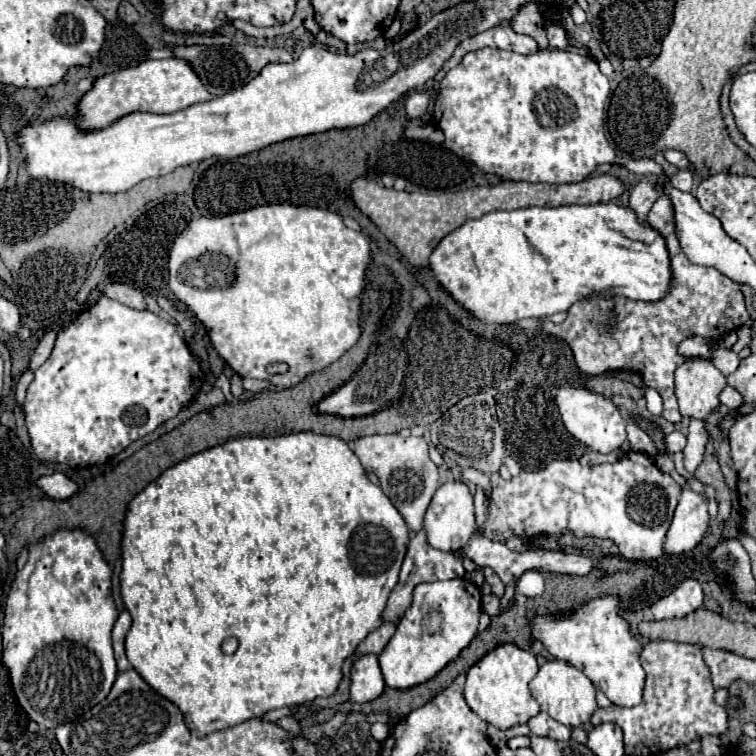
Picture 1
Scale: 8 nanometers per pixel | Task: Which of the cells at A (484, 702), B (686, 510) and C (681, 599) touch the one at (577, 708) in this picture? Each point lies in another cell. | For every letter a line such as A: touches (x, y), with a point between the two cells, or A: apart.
A: touches (530, 690)
B: apart
C: apart

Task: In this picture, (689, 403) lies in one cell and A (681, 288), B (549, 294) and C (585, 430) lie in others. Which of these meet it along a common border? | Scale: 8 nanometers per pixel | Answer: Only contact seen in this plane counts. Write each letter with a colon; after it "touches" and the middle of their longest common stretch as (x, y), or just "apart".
A: touches (674, 388)
B: apart
C: apart

